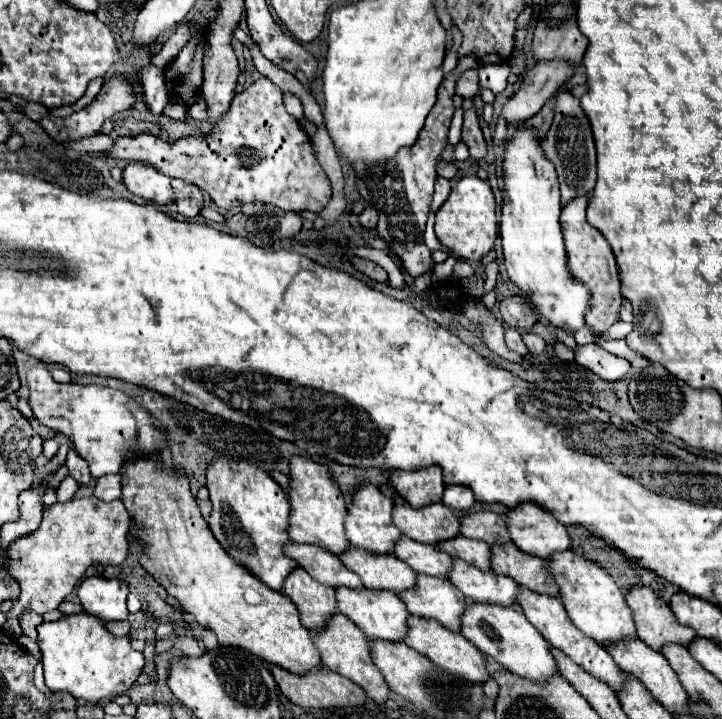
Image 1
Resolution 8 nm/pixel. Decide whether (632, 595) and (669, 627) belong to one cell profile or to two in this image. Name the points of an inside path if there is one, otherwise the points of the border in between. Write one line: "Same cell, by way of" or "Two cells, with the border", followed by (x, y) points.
Same cell, by way of (649, 615)

